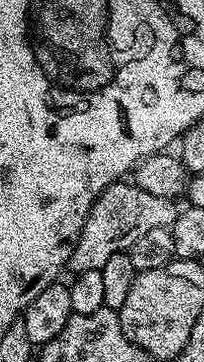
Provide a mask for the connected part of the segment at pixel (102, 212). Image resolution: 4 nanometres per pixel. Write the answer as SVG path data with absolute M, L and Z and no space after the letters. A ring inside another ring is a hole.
M120 180L107 190L104 190L91 203L91 213L87 215L85 224L79 233L79 239L71 253L70 269L76 275L90 270L99 270L109 260L109 256L130 251L134 244L145 232L152 228L170 228L175 225L177 217L176 203L170 198L153 196L130 181Z

